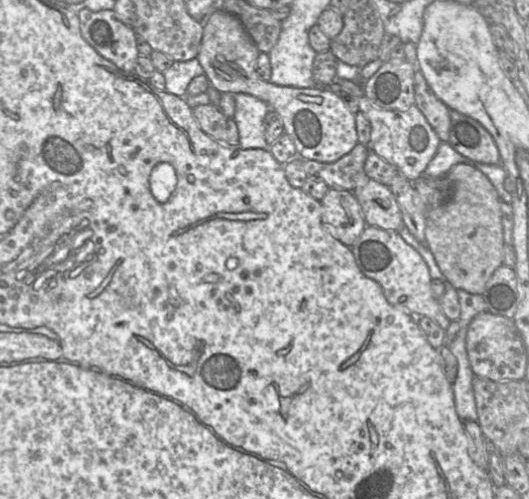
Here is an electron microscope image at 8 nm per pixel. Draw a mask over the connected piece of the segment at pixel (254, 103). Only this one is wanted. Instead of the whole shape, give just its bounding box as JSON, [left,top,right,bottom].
[234,93,272,149]

